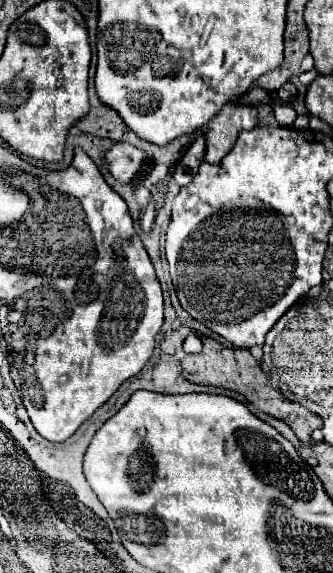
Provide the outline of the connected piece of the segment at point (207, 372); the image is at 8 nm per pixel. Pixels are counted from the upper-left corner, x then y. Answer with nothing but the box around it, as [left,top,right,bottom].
[181,339,255,401]

